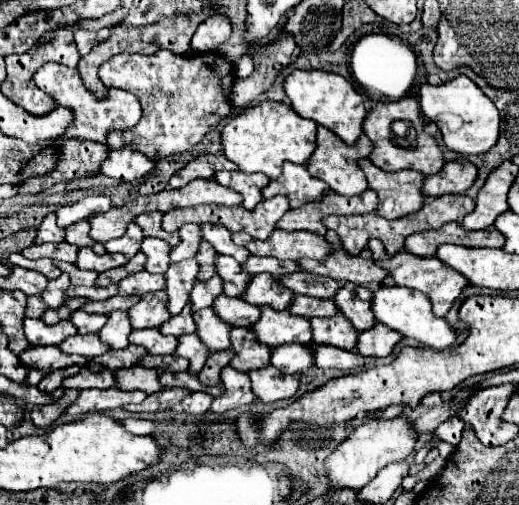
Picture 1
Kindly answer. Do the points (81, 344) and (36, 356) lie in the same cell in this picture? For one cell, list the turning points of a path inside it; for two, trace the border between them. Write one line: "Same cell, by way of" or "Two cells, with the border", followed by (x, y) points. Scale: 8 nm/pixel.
Two cells, with the border (60, 346), (60, 348), (66, 354), (82, 355), (83, 357), (86, 357), (90, 360)

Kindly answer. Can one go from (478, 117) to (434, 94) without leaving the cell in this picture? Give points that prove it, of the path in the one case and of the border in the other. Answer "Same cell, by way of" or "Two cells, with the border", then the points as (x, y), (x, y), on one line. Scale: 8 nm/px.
Same cell, by way of (456, 103)

